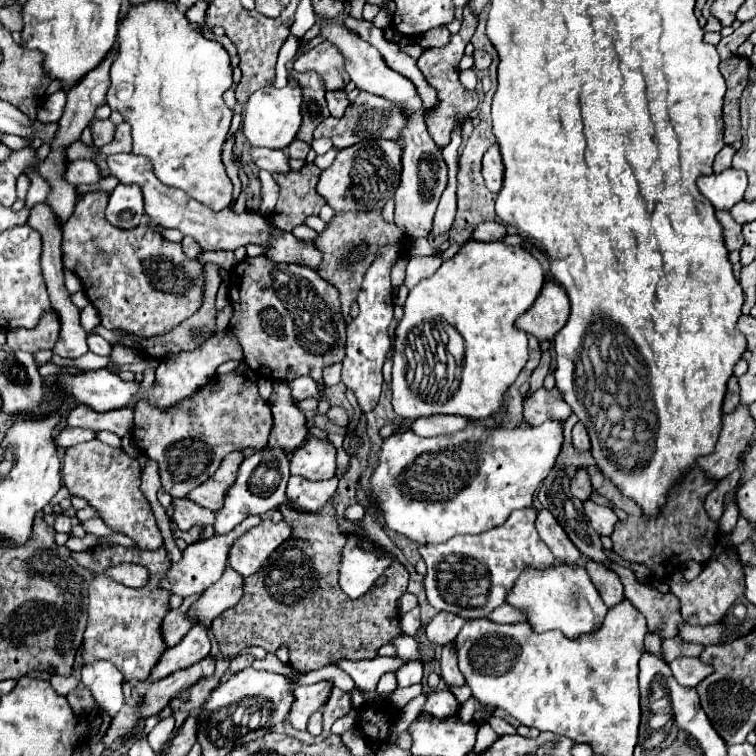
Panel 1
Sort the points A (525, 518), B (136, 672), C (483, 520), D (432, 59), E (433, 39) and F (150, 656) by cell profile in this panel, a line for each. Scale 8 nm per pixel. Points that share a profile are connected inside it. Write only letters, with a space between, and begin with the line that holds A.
A
B F
C
D
E

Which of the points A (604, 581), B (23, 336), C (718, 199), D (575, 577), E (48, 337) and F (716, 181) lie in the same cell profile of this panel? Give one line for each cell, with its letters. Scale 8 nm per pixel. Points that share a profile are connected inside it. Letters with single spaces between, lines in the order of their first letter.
A
B E
C F
D

